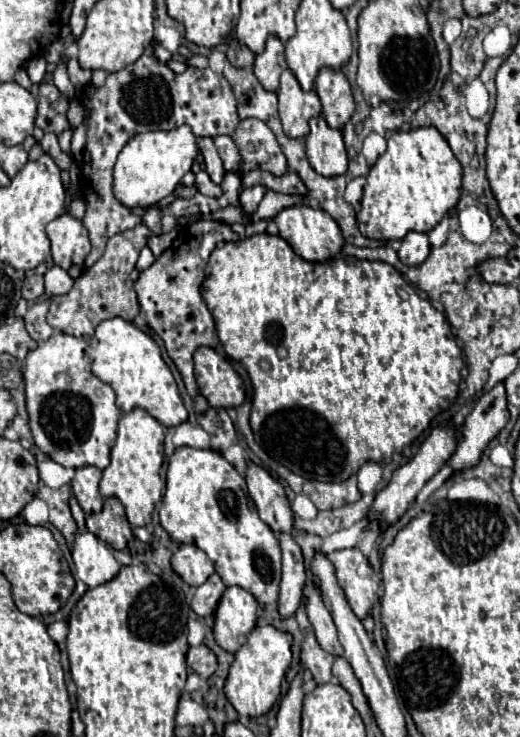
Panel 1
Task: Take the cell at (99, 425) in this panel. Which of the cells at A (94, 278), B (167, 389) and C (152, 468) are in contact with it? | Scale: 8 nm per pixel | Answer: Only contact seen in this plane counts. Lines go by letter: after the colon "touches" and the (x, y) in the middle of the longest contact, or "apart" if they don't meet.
A: touches (72, 334)
B: touches (101, 379)
C: touches (114, 443)

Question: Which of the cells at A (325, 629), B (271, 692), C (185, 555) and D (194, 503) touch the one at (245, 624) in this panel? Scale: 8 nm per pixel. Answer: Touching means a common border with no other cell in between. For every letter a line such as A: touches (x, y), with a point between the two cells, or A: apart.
A: apart
B: touches (246, 639)
C: apart
D: touches (247, 591)

